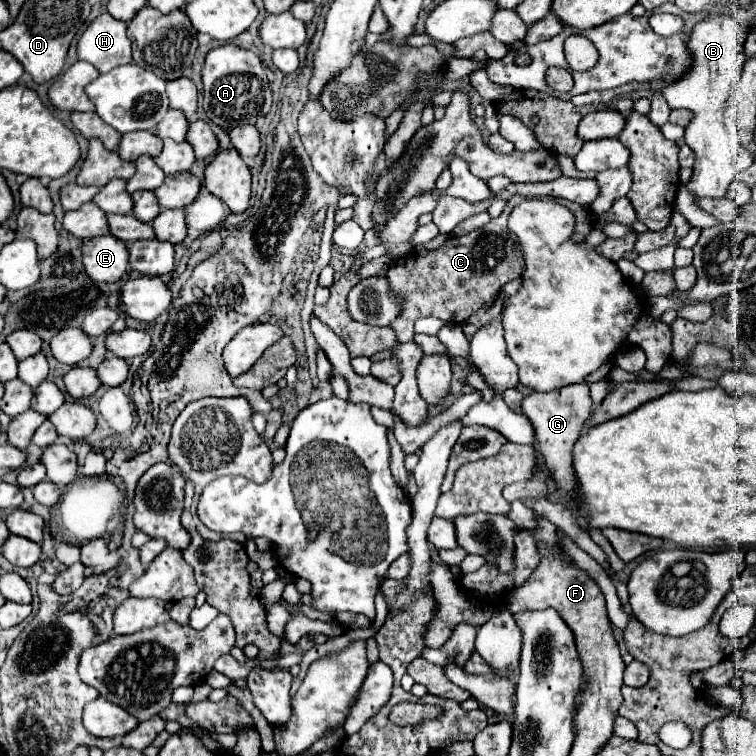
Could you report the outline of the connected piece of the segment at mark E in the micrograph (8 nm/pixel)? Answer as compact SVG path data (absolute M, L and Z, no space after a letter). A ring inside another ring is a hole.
M112 234L84 240L82 264L94 282L118 282L128 272L128 250Z

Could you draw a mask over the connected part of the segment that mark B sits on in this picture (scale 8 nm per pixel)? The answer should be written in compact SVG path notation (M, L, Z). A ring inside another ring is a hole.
M712 14L712 16L708 16L708 18L704 18L704 20L700 20L700 22L696 22L694 24L694 28L692 28L692 34L690 34L690 38L688 38L688 50L690 50L690 56L692 56L692 66L690 66L690 70L680 78L680 80L676 80L676 82L672 82L672 84L668 84L662 92L666 94L666 100L668 100L668 104L672 106L672 108L686 108L686 110L690 110L692 112L692 120L690 120L690 124L686 126L686 134L684 134L684 142L694 150L694 154L696 154L696 162L694 162L694 168L692 168L692 176L690 176L690 180L683 184L686 188L688 188L688 192L692 192L692 194L700 197L711 197L711 198L724 198L726 192L728 192L728 186L730 186L730 182L738 176L738 170L736 170L736 166L734 166L734 144L740 142L742 147L744 148L744 144L742 144L742 140L740 140L740 134L738 134L738 128L734 128L734 126L728 126L726 124L726 114L724 114L724 102L726 102L726 98L728 98L728 92L732 90L732 84L736 84L736 80L740 80L740 76L742 76L742 64L746 62L746 54L744 54L744 42L746 42L746 34L748 34L748 28L744 28L742 24L738 24L730 14Z

